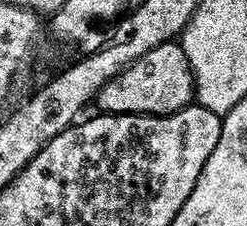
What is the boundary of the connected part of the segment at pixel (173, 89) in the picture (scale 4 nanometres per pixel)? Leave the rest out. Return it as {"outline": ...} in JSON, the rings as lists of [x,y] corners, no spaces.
{"outline":[[[175,40],[154,47],[149,53],[142,55],[123,73],[117,74],[111,81],[101,87],[98,94],[100,109],[105,113],[135,113],[166,117],[193,104],[194,86],[192,69],[184,54],[184,48]]]}

